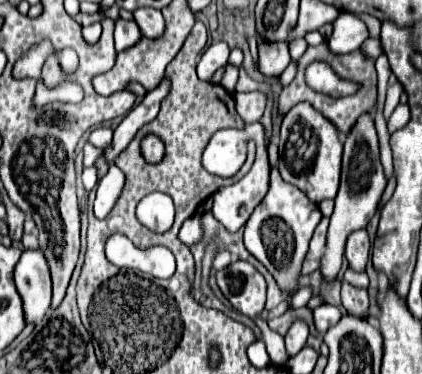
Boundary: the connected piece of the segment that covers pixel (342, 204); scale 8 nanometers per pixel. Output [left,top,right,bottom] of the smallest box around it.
[322,112,386,280]

